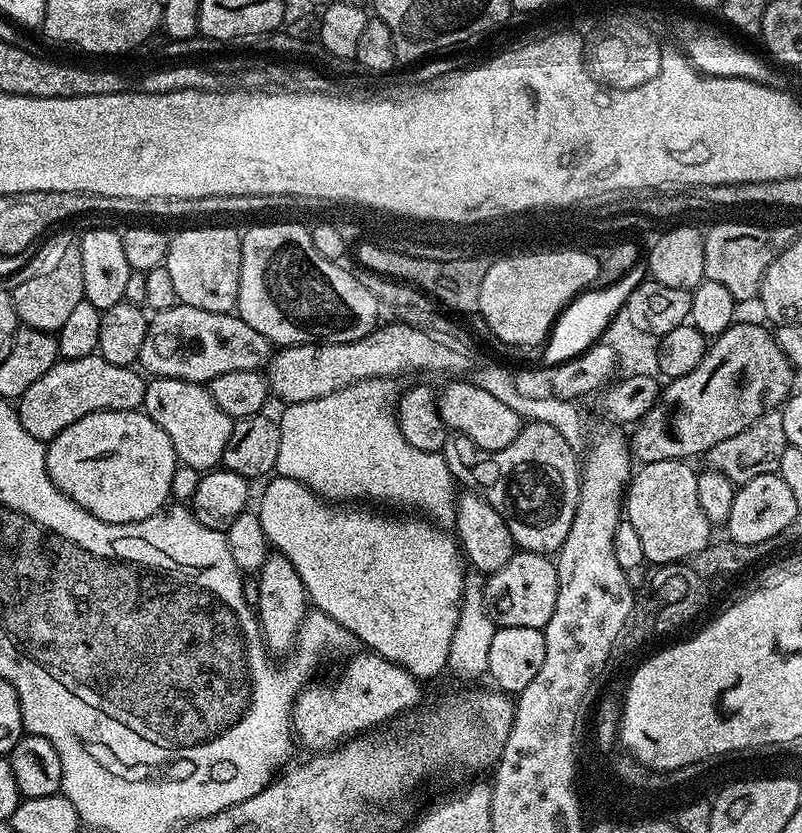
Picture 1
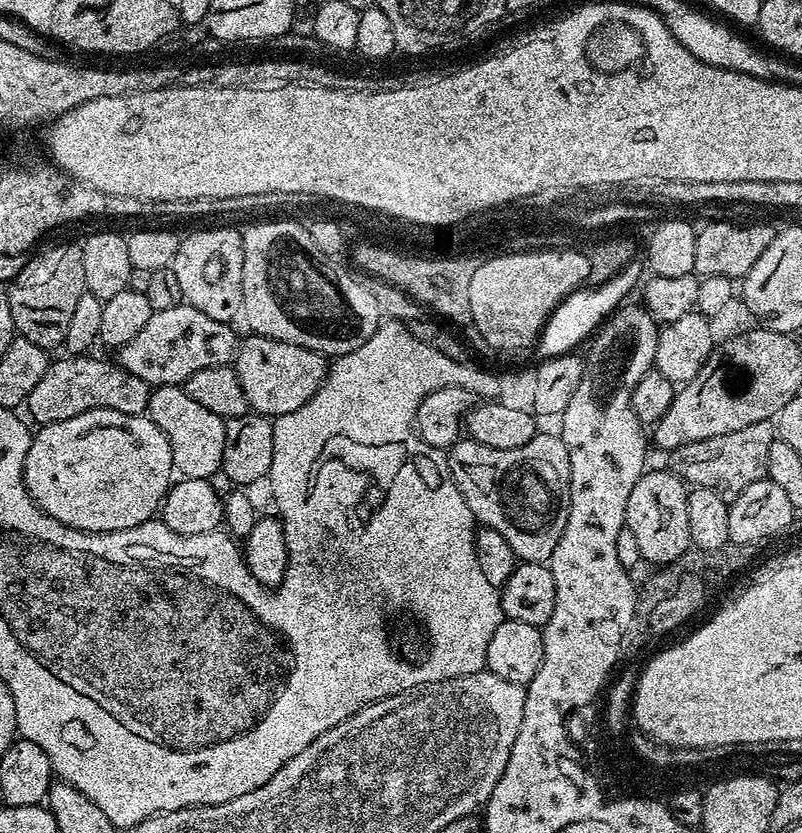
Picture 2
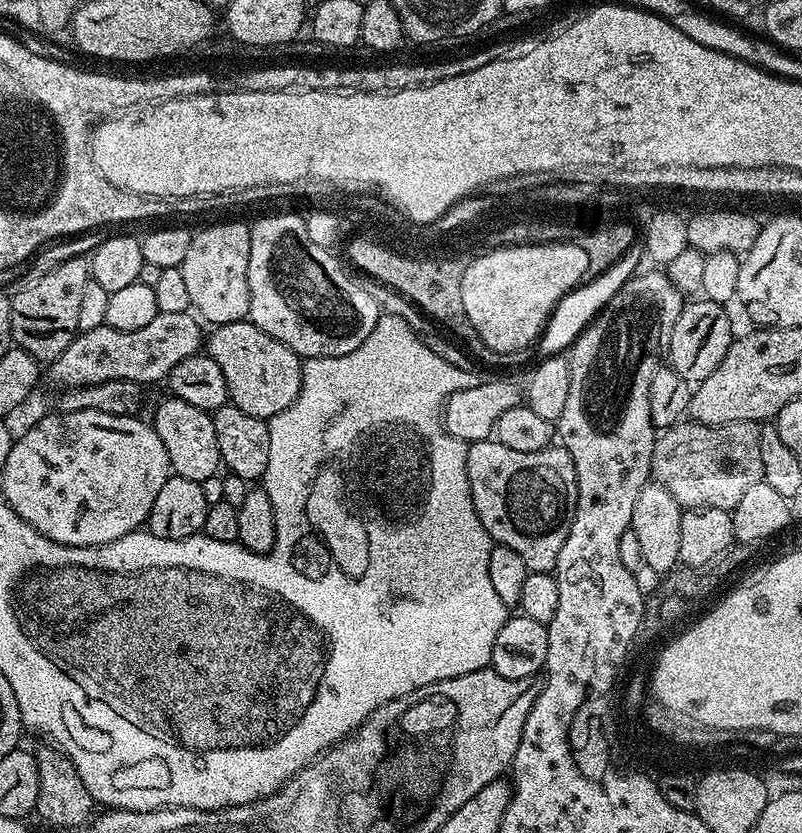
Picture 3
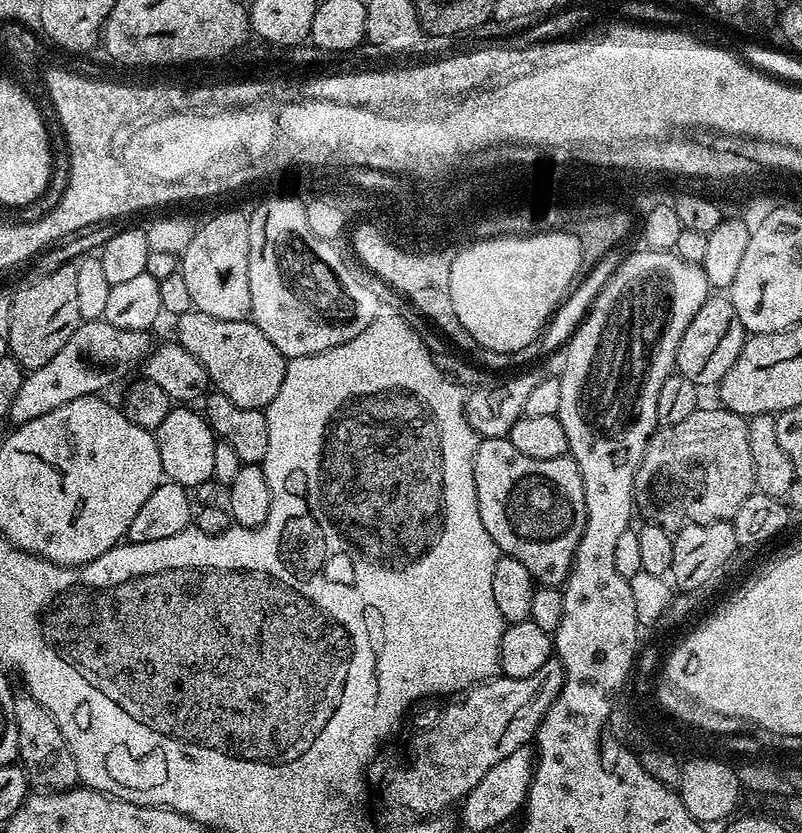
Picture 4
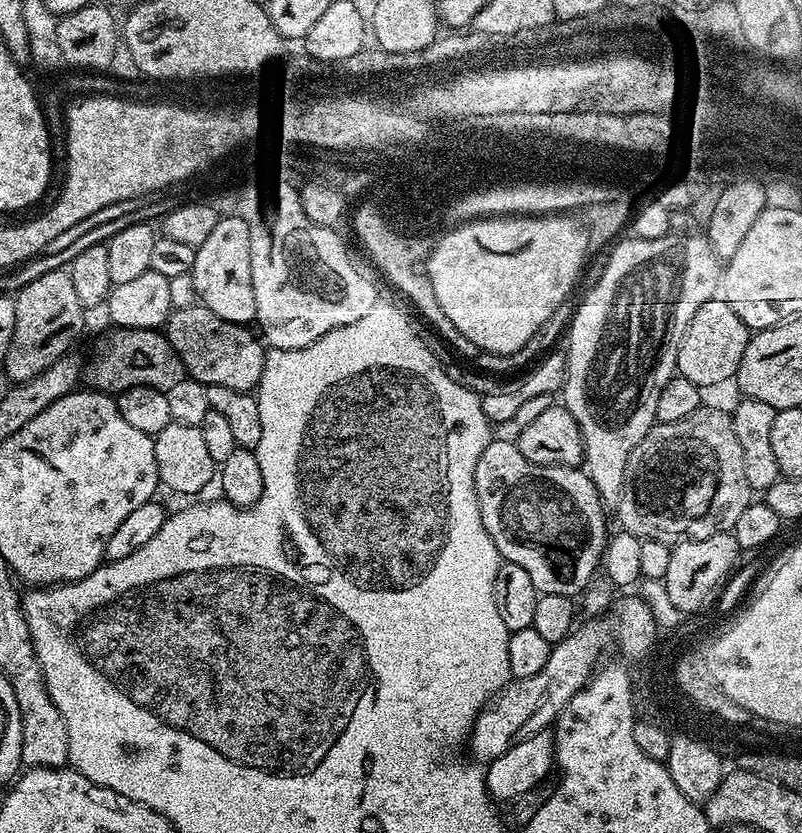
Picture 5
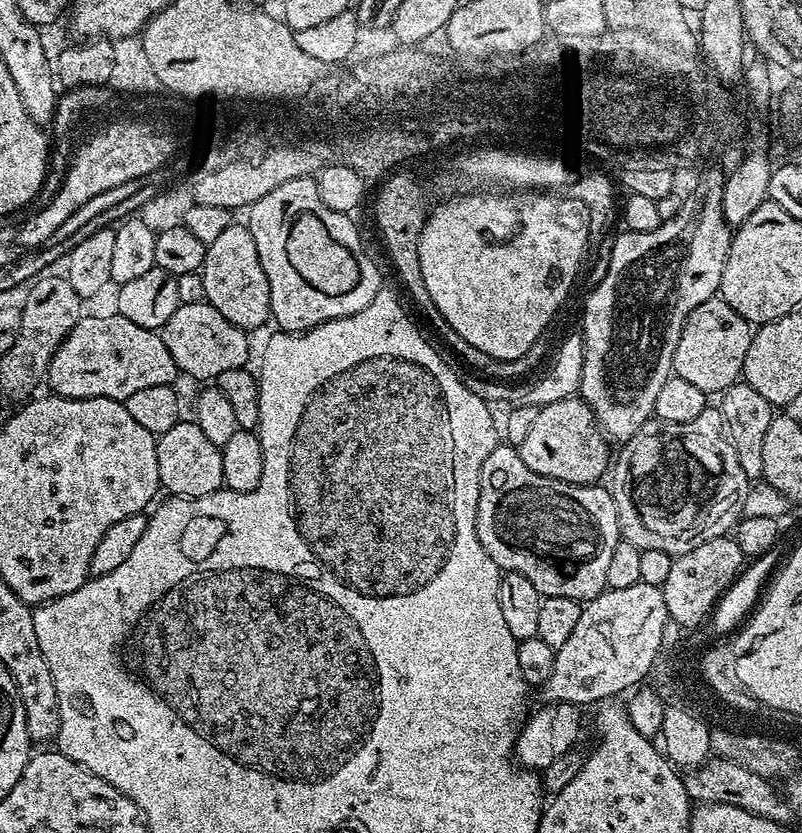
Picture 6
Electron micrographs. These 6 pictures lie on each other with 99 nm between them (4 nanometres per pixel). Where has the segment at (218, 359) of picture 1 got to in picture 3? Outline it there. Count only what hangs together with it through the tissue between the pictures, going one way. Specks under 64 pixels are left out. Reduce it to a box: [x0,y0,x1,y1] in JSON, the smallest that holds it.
[51,311,206,389]

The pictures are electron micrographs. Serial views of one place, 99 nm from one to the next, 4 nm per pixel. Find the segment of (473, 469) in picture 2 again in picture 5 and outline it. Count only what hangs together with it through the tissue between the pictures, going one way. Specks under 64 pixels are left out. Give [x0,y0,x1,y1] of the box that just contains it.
[474,438,610,598]

